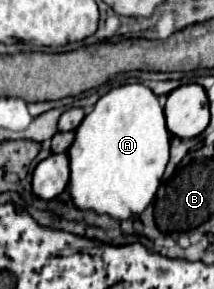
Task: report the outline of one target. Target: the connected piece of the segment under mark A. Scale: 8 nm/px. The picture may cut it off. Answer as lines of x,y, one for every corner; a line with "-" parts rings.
126,84
106,92
90,114
84,116
82,124
74,132
74,142
68,150
70,160
70,182
68,192
72,202
80,210
92,210
96,214
108,214
114,220
128,220
142,214
152,202
164,168
170,158
170,134
164,124
164,110
158,96
144,84

